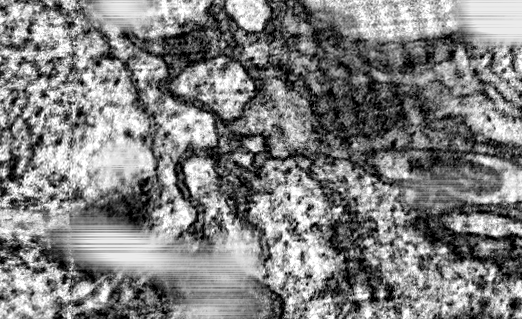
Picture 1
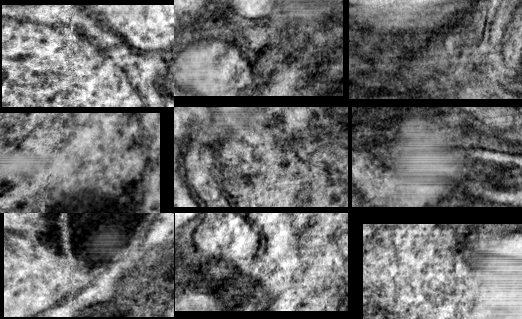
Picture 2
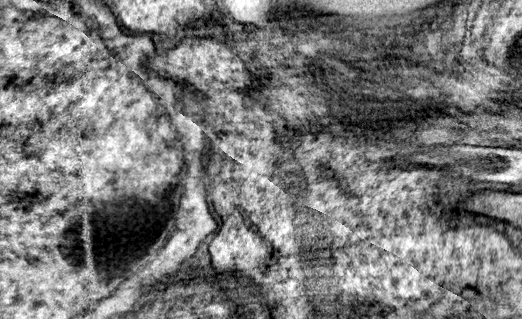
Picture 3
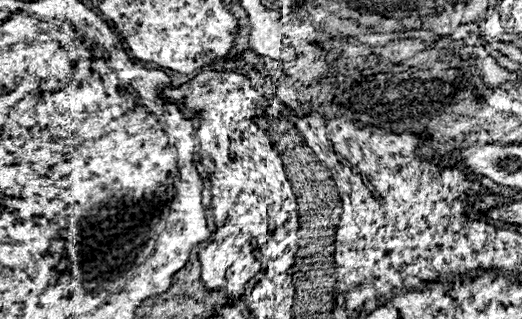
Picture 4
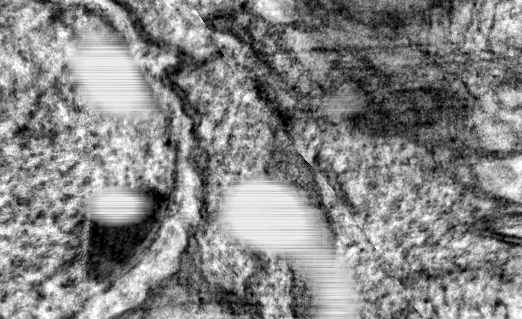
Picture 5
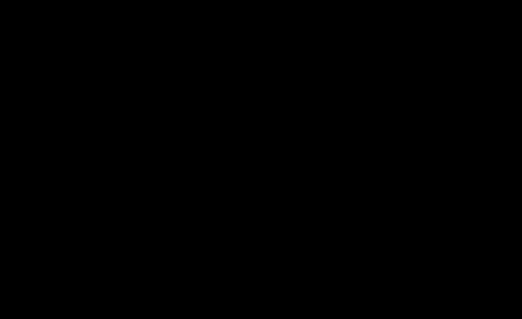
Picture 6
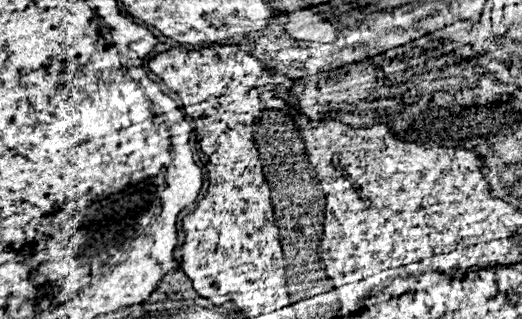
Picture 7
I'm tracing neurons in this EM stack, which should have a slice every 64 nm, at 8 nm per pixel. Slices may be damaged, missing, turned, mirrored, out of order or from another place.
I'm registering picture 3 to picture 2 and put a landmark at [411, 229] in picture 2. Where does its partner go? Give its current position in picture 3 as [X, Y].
[378, 195]

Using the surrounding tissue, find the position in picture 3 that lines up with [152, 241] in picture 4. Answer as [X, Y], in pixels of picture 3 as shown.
[163, 235]

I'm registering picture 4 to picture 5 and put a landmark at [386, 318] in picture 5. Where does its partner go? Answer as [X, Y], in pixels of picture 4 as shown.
[383, 277]

